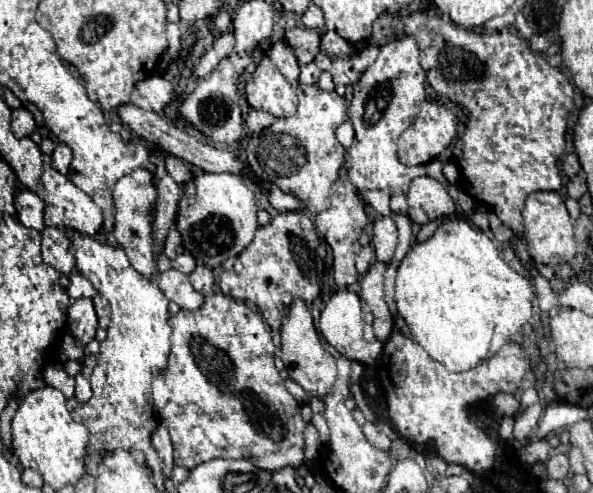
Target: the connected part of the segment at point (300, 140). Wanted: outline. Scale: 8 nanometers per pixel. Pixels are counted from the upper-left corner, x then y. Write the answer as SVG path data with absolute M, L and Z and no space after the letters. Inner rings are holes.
M298 86L298 110L290 118L276 118L276 122L252 136L246 146L248 168L262 180L276 184L282 192L300 198L306 208L316 214L328 208L328 190L338 178L344 164L344 148L334 136L334 130L346 120L346 104L336 92L322 92L318 86ZM260 154L266 154L260 160Z

